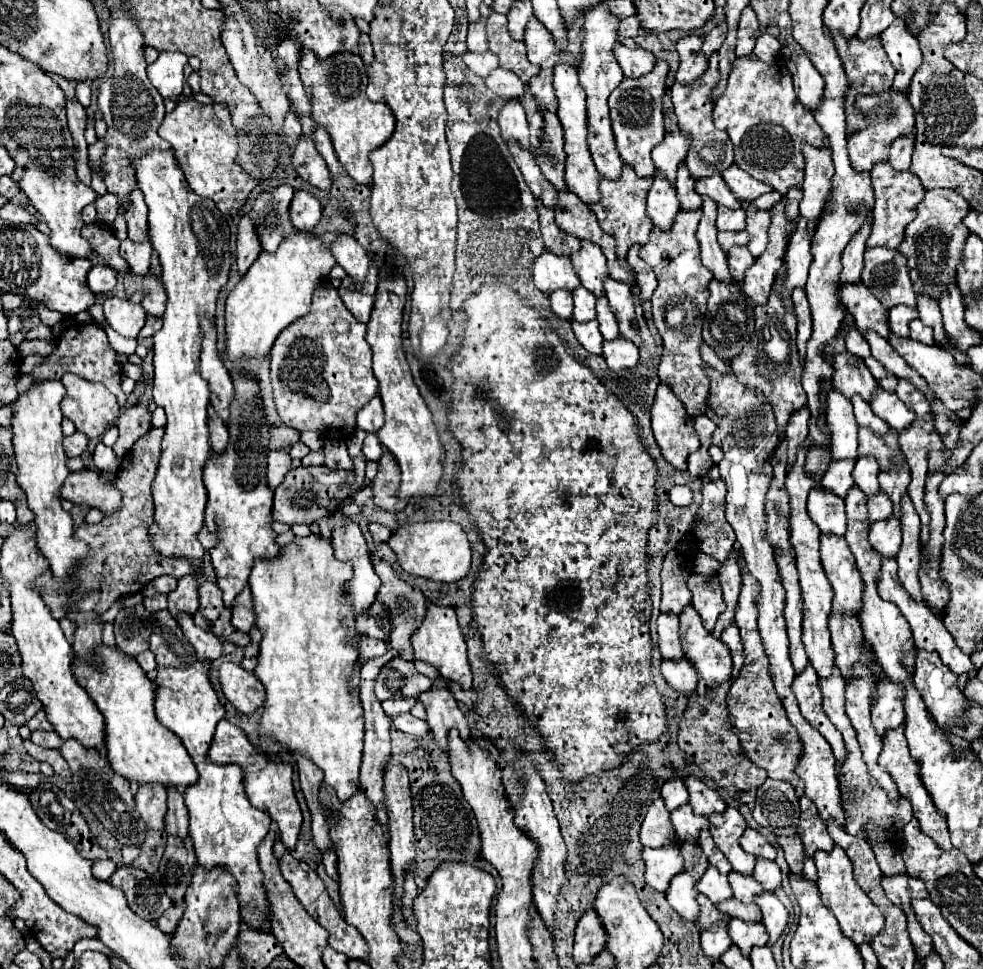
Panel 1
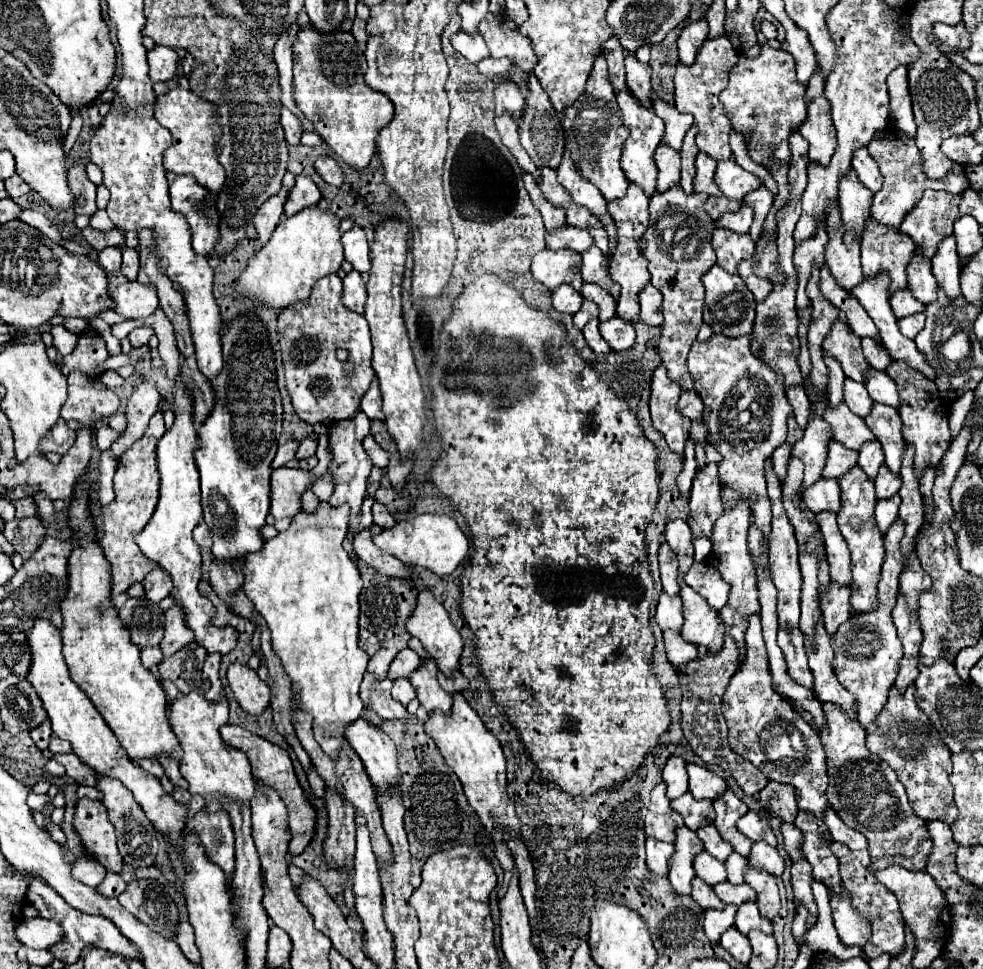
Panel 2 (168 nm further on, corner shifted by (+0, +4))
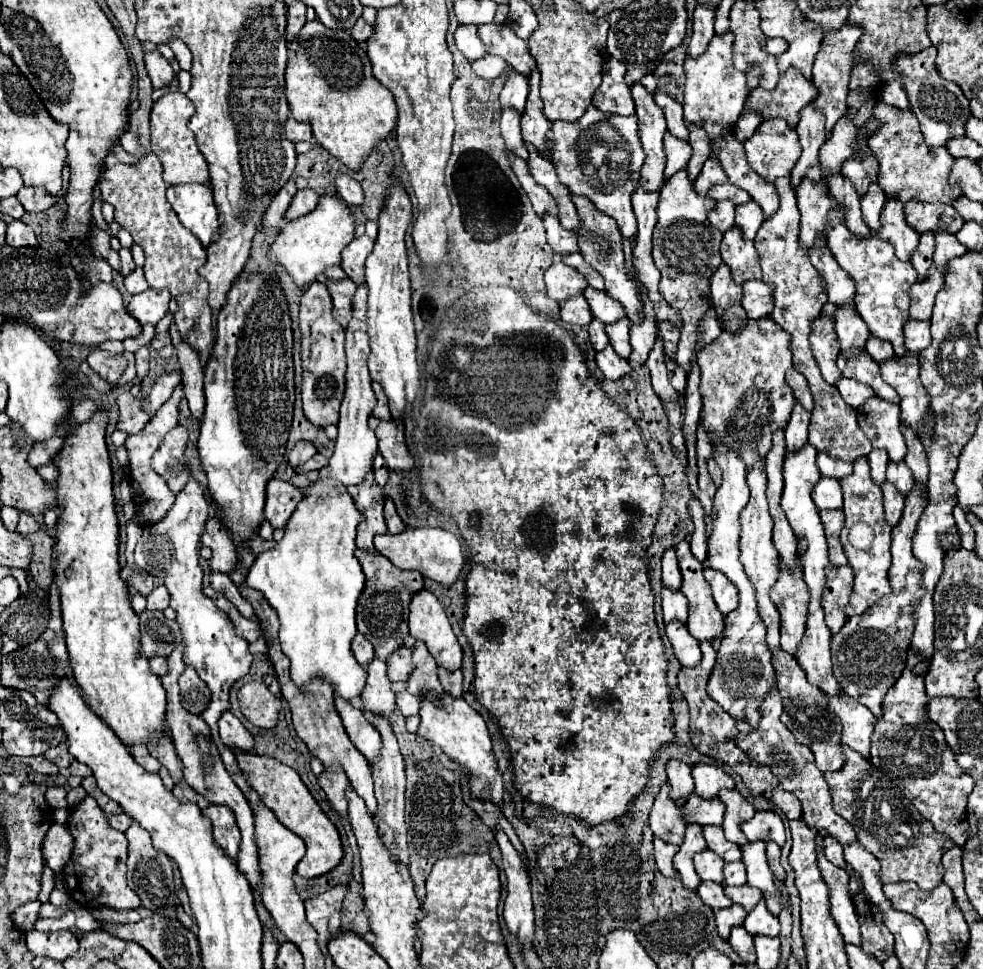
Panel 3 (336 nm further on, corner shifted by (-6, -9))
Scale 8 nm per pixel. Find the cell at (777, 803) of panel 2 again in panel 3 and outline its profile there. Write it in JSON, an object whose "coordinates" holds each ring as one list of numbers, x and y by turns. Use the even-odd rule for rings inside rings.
{"coordinates":[[777,787,777,789,773,789,771,801,787,815,787,819,799,819,799,817,801,817,801,805,799,805,799,799,797,799,793,793,787,793,785,789]]}

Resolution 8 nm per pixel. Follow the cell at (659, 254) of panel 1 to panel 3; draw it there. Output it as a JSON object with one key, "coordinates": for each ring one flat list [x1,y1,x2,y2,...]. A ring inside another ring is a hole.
{"coordinates":[[687,171,675,173,671,181,665,181,657,205,657,225,653,231,653,261,655,267,661,271,661,293,667,299,667,303,679,311,683,319,681,337,677,343,675,363,685,373,691,371,691,357,695,353,697,341,701,337,701,319,711,307,711,293,709,293,709,281,711,275,719,269,721,253,721,231,715,229,707,221,707,213,715,207,715,201,709,197,699,197,687,181]]}

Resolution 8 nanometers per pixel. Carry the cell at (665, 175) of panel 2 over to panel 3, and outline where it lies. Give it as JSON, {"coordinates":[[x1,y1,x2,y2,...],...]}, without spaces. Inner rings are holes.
{"coordinates":[[667,133,667,137,665,137,665,155,667,155,665,179,671,179,677,171,687,167,689,159,691,159,691,147,683,145,683,141,677,141,677,137,671,137]]}

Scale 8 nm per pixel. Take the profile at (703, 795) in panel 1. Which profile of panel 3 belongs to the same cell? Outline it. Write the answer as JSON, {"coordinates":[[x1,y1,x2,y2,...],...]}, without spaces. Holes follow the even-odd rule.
{"coordinates":[[695,765,693,767,693,779,695,779,695,793,703,799,715,799,721,789,733,789,735,783,731,775,721,771,713,765]]}

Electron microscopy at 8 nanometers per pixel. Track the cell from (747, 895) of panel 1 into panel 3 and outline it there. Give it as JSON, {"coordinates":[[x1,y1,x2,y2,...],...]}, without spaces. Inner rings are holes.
{"coordinates":[[735,861,735,863,727,863,725,869,725,885,735,885,735,887,743,887,747,883,747,877,745,877,745,869,743,869,743,863,741,861]]}

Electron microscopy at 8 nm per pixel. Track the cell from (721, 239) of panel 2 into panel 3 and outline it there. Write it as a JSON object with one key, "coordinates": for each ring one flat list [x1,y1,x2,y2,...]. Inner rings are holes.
{"coordinates":[[729,229,723,233,721,241,721,257,723,263,729,265,733,281,741,285,747,279,759,279,761,277,761,267,759,267,759,257,753,241,743,241,739,229]]}

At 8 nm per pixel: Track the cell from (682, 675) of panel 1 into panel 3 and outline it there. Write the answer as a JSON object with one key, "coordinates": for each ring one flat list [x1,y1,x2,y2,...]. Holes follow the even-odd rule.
{"coordinates":[[679,621,667,625,667,639,683,667,695,667,701,661,699,641,687,631,685,625,679,625]]}

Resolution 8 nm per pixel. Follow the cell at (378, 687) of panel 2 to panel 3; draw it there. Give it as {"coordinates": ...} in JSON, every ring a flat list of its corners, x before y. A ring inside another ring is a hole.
{"coordinates":[[373,659,367,667,367,689,363,691,363,713,373,713,379,717,391,717,397,711,395,693,391,681,387,679,385,661]]}

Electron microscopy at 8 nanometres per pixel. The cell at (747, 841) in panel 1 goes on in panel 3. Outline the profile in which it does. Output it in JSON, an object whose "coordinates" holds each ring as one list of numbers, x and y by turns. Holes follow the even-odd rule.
{"coordinates":[[757,811,751,821,745,821,741,825,741,829,749,841,775,841,779,847,785,845,783,821,773,811]]}

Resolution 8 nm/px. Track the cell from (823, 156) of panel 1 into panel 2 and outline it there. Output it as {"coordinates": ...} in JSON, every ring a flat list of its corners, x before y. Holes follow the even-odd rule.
{"coordinates":[[817,66,817,72,811,76,805,92,807,102,807,118,805,124,801,124,799,132,809,142,809,160,819,164,829,164,835,144,837,144,837,132,831,122,829,114,829,100,825,100,825,78,821,76,821,68]]}

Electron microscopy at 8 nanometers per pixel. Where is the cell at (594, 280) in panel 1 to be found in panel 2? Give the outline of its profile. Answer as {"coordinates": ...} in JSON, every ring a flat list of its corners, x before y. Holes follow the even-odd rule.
{"coordinates":[[565,226,561,230,545,232,545,242,547,242,547,246,551,250,553,248,571,248,571,250,575,250,575,252,581,254,581,252,585,252,593,244,593,238,583,228]]}

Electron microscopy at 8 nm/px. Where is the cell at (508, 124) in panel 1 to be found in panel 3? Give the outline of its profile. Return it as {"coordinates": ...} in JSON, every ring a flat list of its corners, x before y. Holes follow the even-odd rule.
{"coordinates":[[513,69,507,73,507,83,499,95,501,107,513,107,515,111,523,113,525,111,525,101,527,101,527,93,529,93,529,83,527,77,515,73]]}

